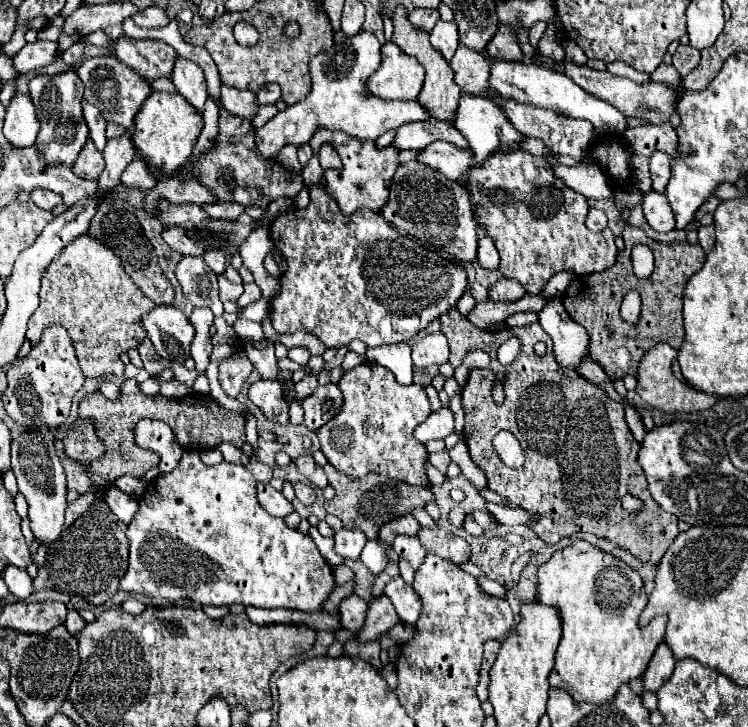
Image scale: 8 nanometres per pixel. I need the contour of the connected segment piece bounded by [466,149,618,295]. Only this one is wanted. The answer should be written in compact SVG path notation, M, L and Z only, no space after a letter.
M522 149L500 151L484 165L468 169L466 187L478 225L488 229L498 249L500 273L520 281L530 295L538 295L558 271L572 269L576 275L586 275L614 265L618 253L614 233L610 229L594 233L584 225L588 213L586 199L554 177L542 157L534 157Z

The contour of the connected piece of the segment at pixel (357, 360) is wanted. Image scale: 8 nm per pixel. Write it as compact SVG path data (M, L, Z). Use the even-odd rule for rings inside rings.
M348 351L346 353L346 357L344 357L344 363L342 363L342 369L354 369L356 365L362 365L362 363L366 363L366 357L364 355L358 355L358 353L354 353L354 351Z

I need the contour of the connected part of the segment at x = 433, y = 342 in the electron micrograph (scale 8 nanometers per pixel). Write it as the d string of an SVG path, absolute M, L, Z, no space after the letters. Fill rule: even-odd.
M442 333L426 335L412 347L412 361L416 367L442 365L448 361L448 339Z

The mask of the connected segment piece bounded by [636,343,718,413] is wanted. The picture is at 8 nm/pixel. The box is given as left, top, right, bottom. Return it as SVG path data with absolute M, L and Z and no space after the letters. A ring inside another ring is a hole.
M658 343L644 355L644 359L640 361L640 367L638 367L638 385L636 385L636 393L642 397L642 401L654 409L660 409L666 413L676 413L676 411L694 413L694 411L706 411L706 409L714 407L718 403L716 395L696 391L690 385L684 385L674 377L672 361L676 357L678 357L678 351L674 347L670 347L668 343Z

